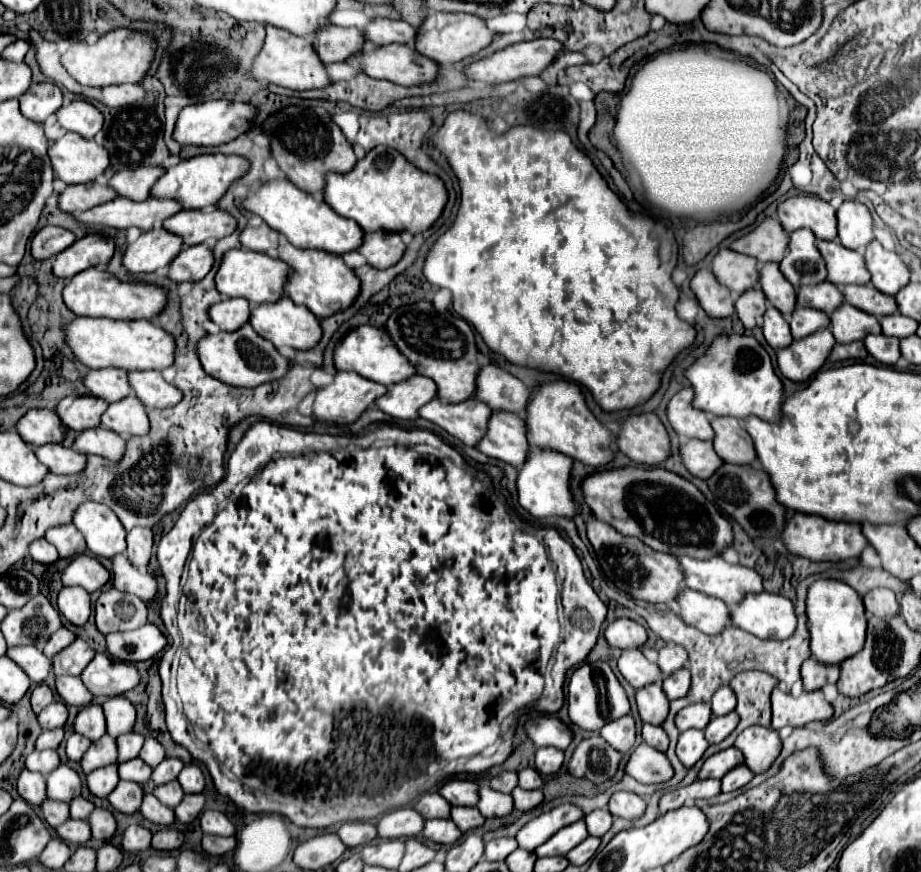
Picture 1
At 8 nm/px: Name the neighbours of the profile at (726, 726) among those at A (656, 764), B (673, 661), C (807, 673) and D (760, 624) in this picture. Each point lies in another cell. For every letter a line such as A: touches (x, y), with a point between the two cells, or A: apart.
A: apart
B: apart
C: apart
D: apart

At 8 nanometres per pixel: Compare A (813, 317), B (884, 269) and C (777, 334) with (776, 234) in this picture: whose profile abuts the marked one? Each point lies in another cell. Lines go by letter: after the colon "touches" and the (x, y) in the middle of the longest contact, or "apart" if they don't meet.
A: apart
B: apart
C: apart

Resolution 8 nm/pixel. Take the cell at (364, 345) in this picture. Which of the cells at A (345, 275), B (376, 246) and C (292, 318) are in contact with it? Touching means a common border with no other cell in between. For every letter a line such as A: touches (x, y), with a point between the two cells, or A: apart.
A: apart
B: apart
C: apart

